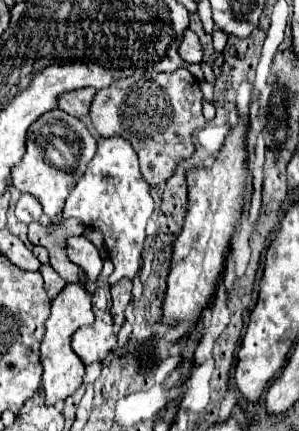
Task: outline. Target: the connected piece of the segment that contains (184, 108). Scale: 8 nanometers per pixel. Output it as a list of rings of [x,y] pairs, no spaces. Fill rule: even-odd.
[[[187,68],[167,74],[141,72],[139,76],[117,80],[95,94],[89,118],[101,136],[109,138],[119,134],[133,144],[141,162],[141,174],[149,186],[167,182],[175,174],[177,164],[193,156],[193,132],[205,126],[201,88]]]

